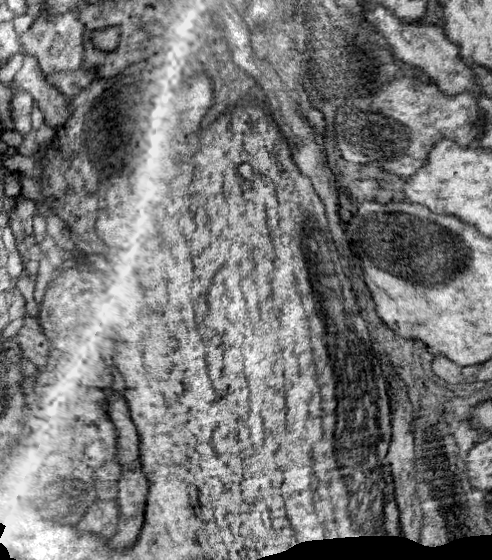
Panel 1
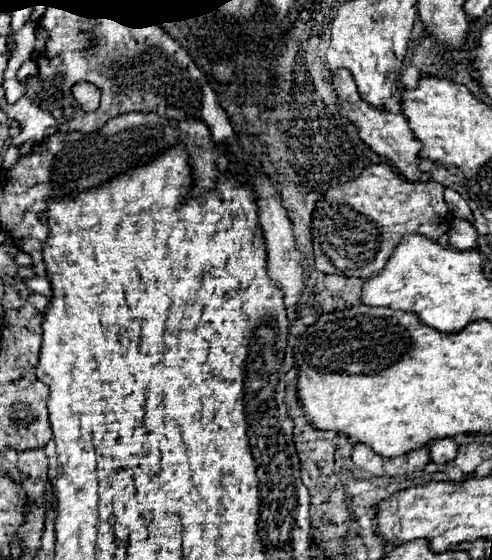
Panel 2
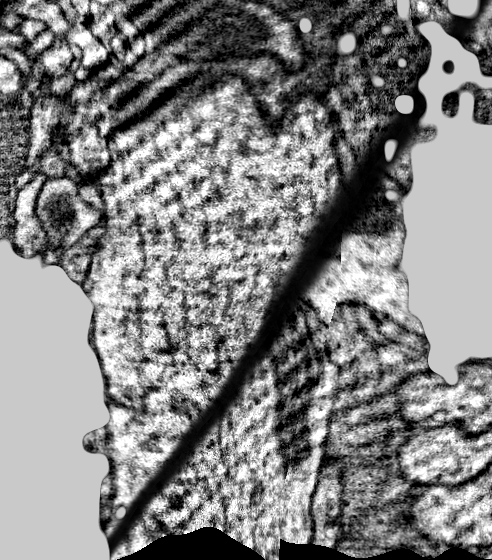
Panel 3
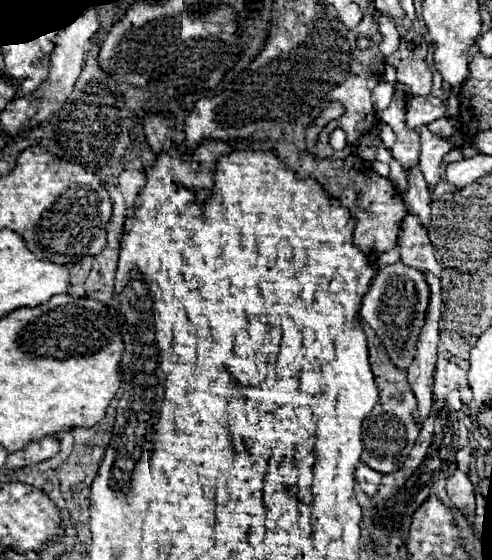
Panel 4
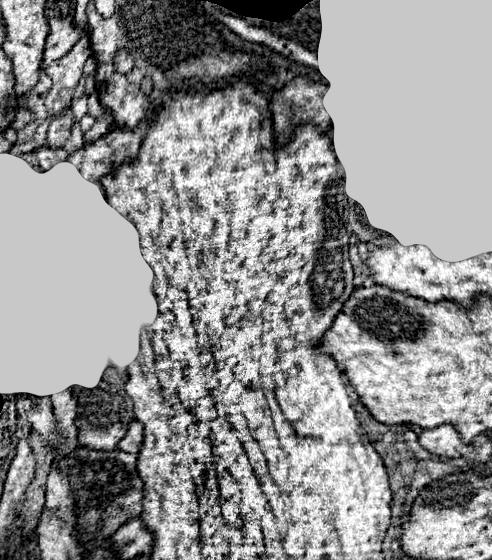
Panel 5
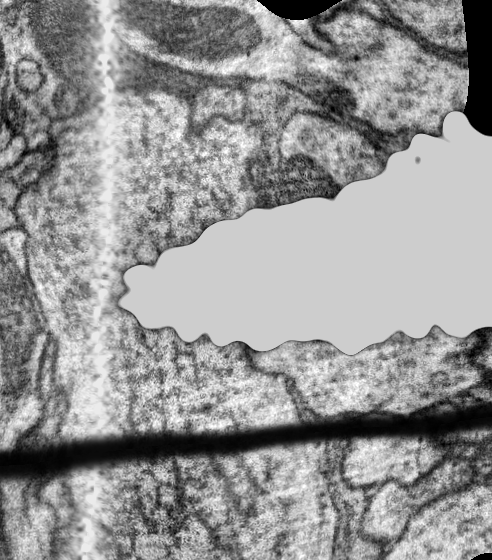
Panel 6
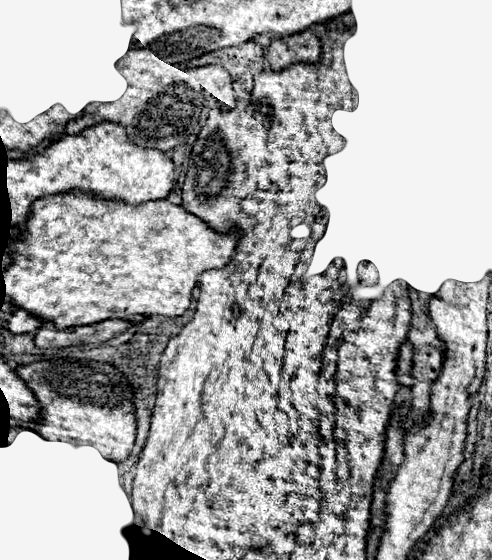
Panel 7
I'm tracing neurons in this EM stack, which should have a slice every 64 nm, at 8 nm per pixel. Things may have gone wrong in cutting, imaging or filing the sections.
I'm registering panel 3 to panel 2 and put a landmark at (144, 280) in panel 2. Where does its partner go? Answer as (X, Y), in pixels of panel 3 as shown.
(207, 214)

